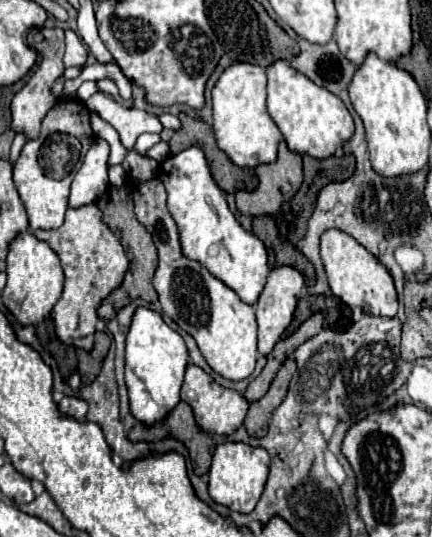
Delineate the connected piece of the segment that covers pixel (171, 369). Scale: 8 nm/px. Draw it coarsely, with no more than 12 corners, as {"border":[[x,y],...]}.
{"border":[[140,307],[126,337],[130,413],[146,427],[180,403],[188,351]]}

